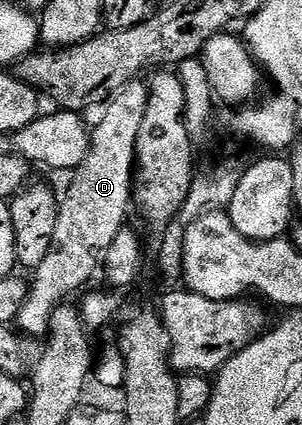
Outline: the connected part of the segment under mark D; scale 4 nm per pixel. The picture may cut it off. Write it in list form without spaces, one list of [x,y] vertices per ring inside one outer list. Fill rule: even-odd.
[[[136,79],[125,83],[125,87],[113,91],[113,95],[102,106],[103,114],[100,115],[99,122],[90,130],[91,145],[87,148],[85,159],[70,174],[71,182],[68,183],[67,190],[61,193],[57,227],[51,236],[49,252],[46,253],[42,263],[33,270],[27,290],[27,301],[19,312],[18,332],[28,338],[30,338],[29,336],[39,337],[39,339],[46,338],[49,319],[53,317],[53,311],[57,311],[57,307],[70,298],[67,297],[70,293],[77,292],[94,273],[97,273],[101,265],[101,258],[106,254],[109,243],[113,243],[113,239],[117,239],[117,235],[128,224],[127,208],[130,210],[133,205],[137,131],[141,129],[141,119],[145,115],[149,92],[148,86],[144,82],[142,85],[141,82],[142,80]]]

